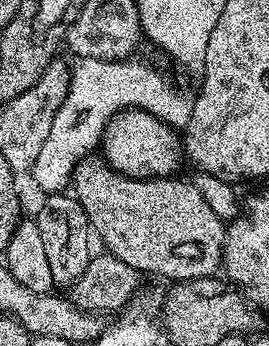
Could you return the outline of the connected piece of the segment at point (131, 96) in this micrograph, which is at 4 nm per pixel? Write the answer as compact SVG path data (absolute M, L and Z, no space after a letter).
M98 58L77 59L71 69L72 81L70 90L66 94L66 102L54 116L54 126L50 126L50 138L42 145L42 154L34 162L30 179L41 188L44 194L60 194L69 187L72 179L72 171L80 164L86 156L93 155L101 147L104 134L108 130L108 124L116 117L117 112L124 112L127 108L140 108L143 112L150 112L164 121L169 128L183 130L188 127L192 117L192 105L194 103L191 95L187 96L180 88L175 88L162 73L148 64L143 64L136 58L125 58L123 60L99 60Z

